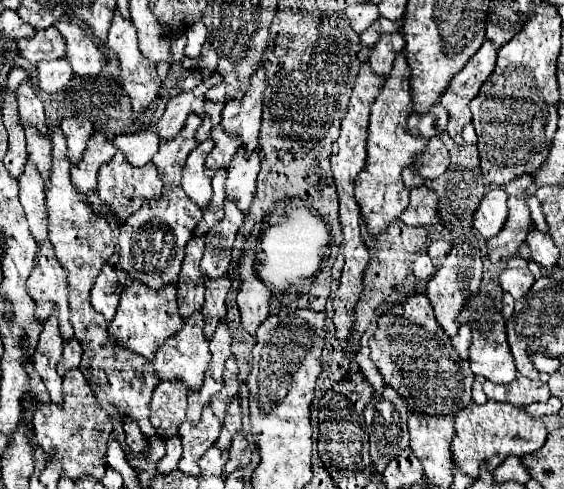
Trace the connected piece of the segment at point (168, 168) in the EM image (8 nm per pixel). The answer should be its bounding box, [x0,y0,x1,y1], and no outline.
[153,113,201,185]

